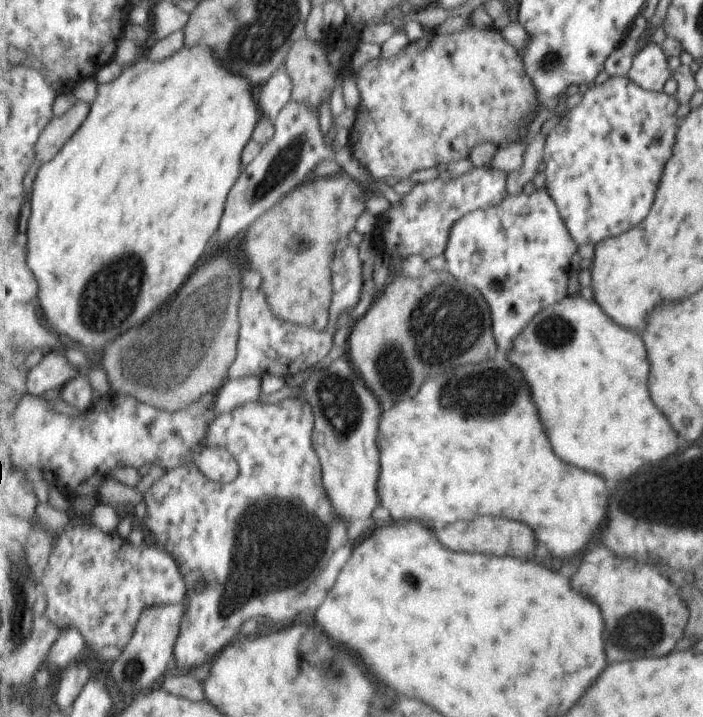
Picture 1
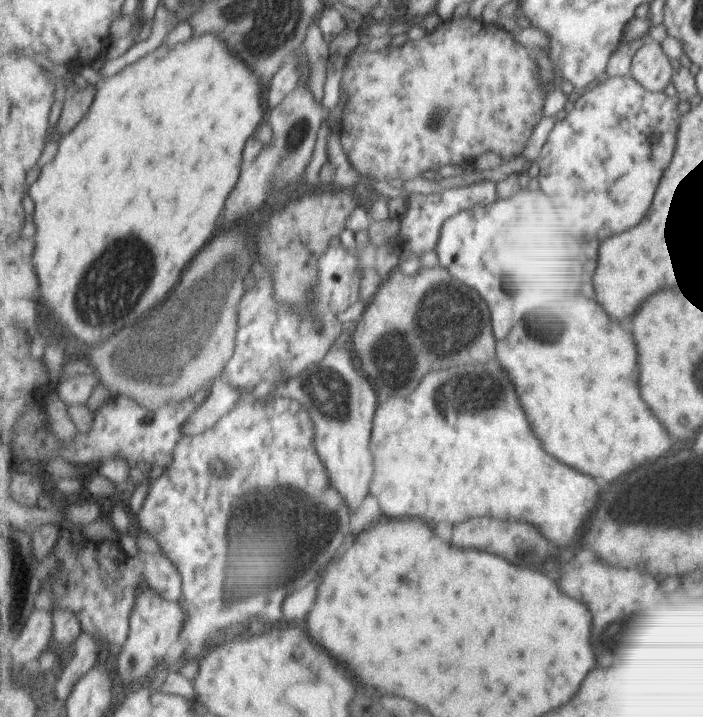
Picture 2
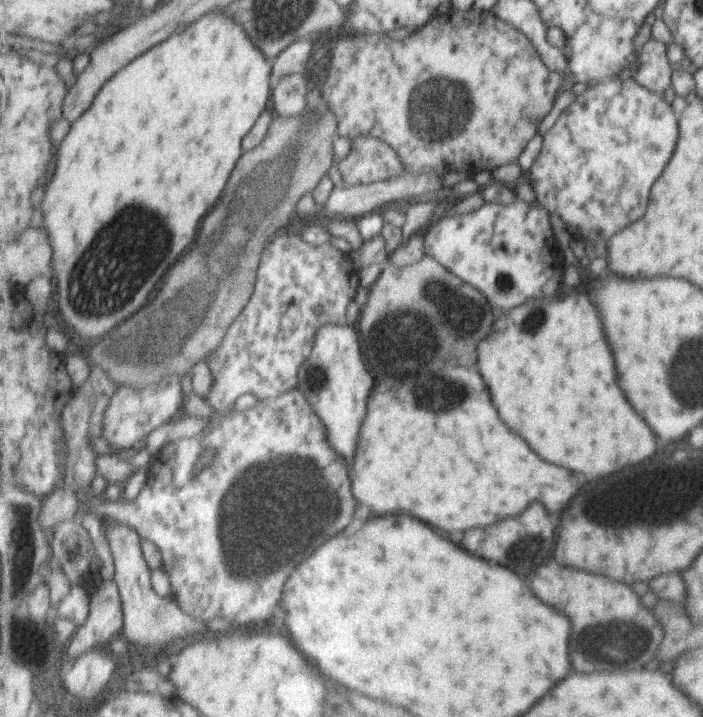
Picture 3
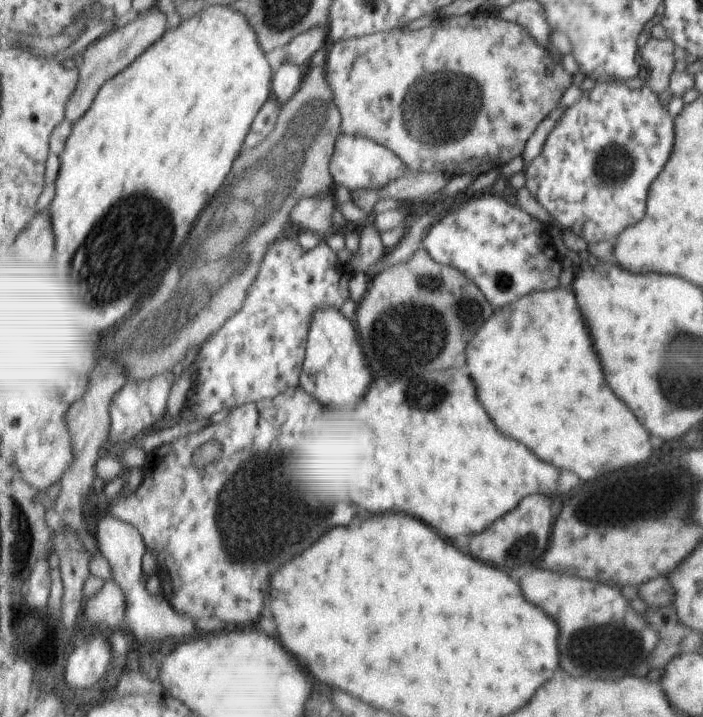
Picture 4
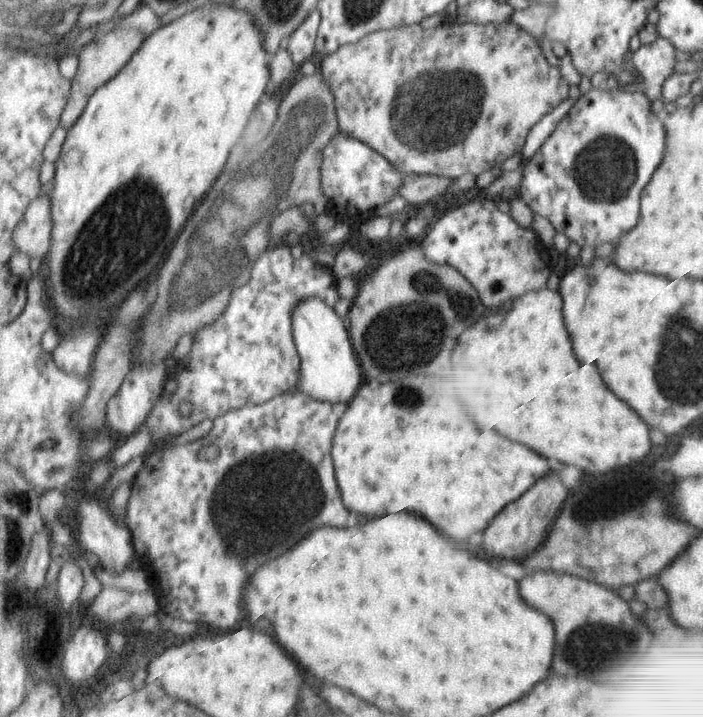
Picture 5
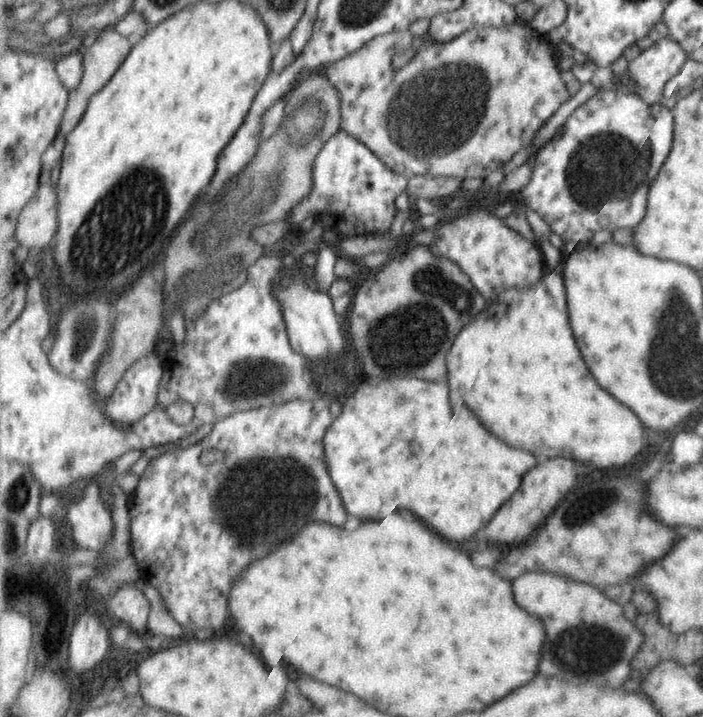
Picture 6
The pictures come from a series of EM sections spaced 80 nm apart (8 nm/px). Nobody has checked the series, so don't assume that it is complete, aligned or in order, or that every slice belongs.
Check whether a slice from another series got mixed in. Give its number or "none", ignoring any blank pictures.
none

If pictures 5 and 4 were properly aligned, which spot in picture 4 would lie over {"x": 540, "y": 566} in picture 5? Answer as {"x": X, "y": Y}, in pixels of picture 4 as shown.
{"x": 535, "y": 570}

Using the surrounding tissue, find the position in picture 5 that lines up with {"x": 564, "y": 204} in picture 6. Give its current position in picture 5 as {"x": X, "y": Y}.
{"x": 564, "y": 201}

